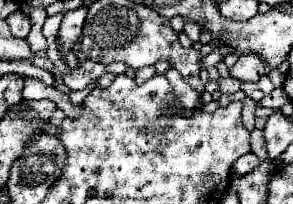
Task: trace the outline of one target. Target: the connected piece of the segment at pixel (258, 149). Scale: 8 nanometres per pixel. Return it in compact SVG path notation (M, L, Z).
M257 128L251 132L251 152L253 152L259 160L263 160L263 156L267 156L263 132L261 132L261 130L257 130Z

